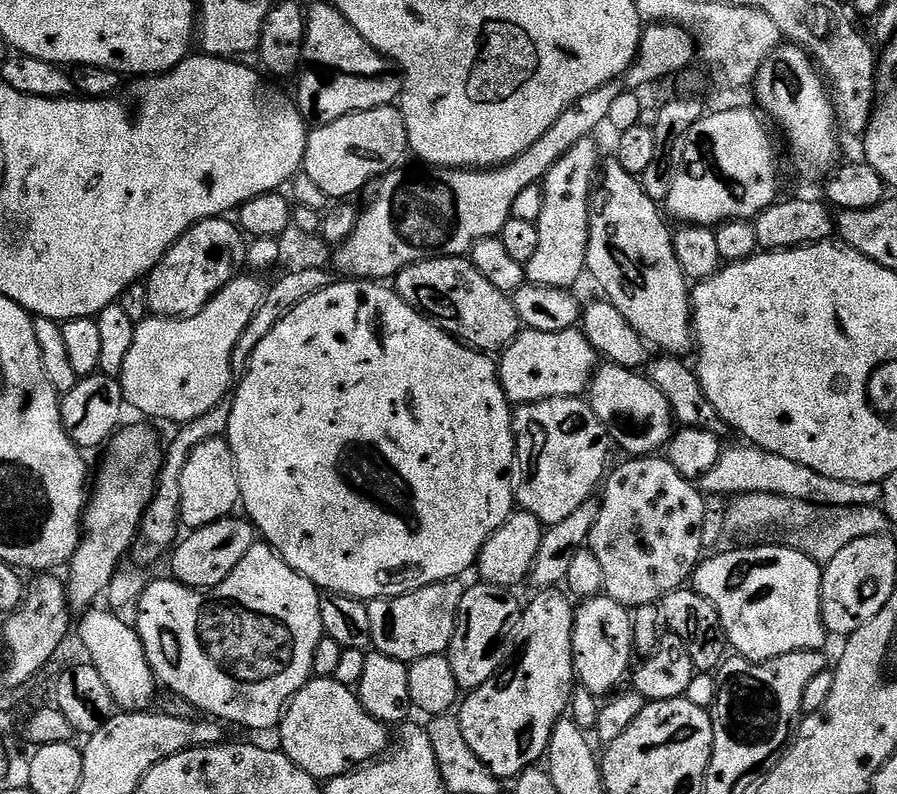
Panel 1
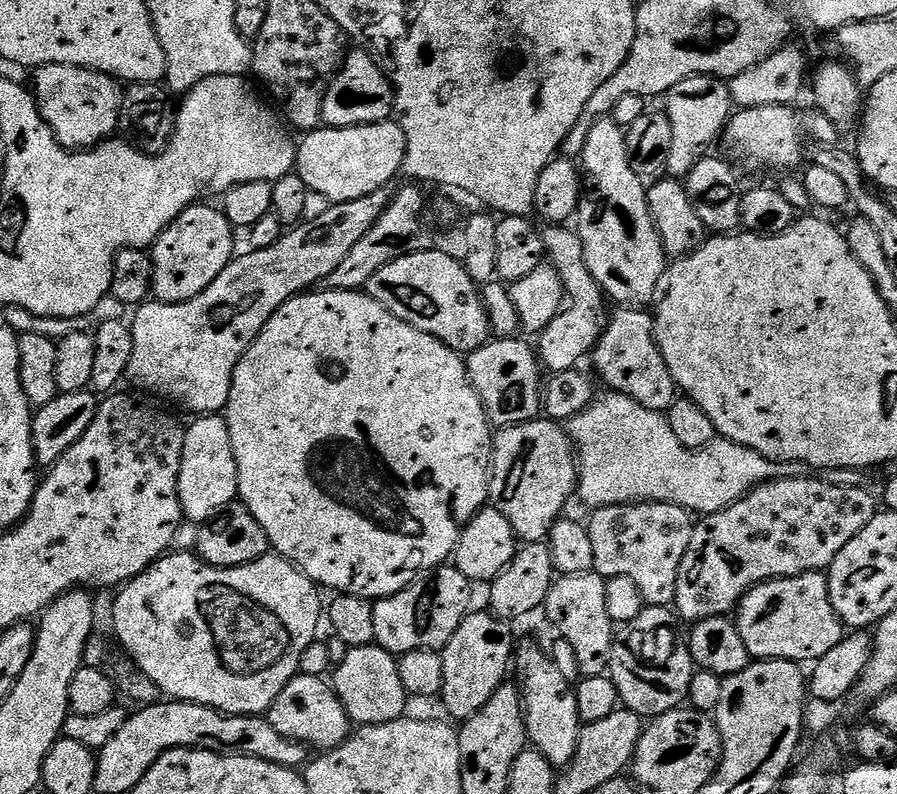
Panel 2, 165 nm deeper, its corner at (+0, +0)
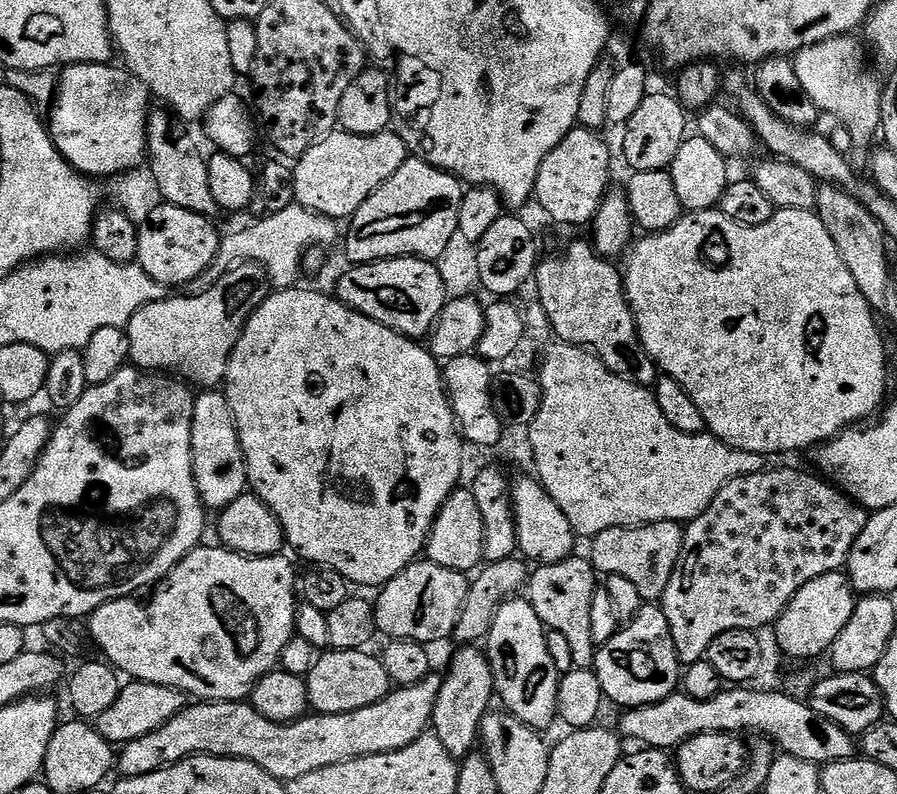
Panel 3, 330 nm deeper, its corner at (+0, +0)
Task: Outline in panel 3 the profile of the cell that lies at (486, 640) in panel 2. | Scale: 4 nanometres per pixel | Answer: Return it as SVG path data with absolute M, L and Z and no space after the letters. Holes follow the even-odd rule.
M465 645L458 651L448 670L441 679L439 696L432 712L432 728L437 738L442 742L454 759L461 760L471 753L477 745L481 720L491 707L490 700L494 698L495 684L492 668L487 655L473 645Z

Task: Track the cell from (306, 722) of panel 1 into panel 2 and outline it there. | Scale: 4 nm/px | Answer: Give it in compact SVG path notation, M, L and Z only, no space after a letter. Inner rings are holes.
M297 674L282 690L282 694L278 694L278 698L268 709L266 718L274 726L274 730L278 730L278 734L297 740L312 750L337 748L350 736L350 721L342 702L331 683L319 676Z

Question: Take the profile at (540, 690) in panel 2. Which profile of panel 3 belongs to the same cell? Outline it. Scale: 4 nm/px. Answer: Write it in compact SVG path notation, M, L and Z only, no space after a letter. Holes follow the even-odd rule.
M526 598L504 601L494 614L486 637L486 655L492 668L495 695L500 698L513 716L517 716L531 728L544 730L553 719L557 719L556 704L562 673L554 666L547 649L547 631L544 623L534 614L534 606Z

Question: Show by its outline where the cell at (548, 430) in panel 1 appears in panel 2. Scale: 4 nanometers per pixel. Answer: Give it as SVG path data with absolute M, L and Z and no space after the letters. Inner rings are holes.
M537 418L509 424L495 433L492 467L488 478L488 504L510 522L517 541L539 544L561 519L568 499L578 488L578 461L574 445L565 429L555 420Z

